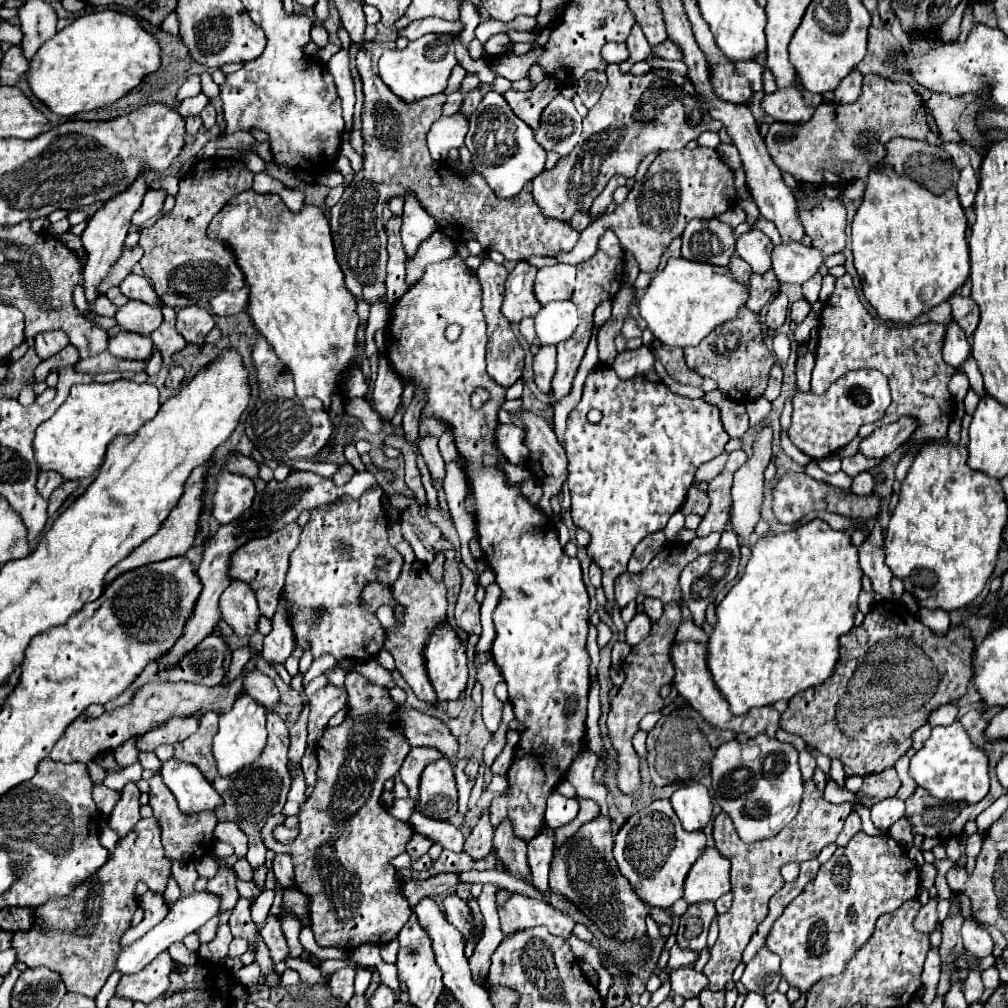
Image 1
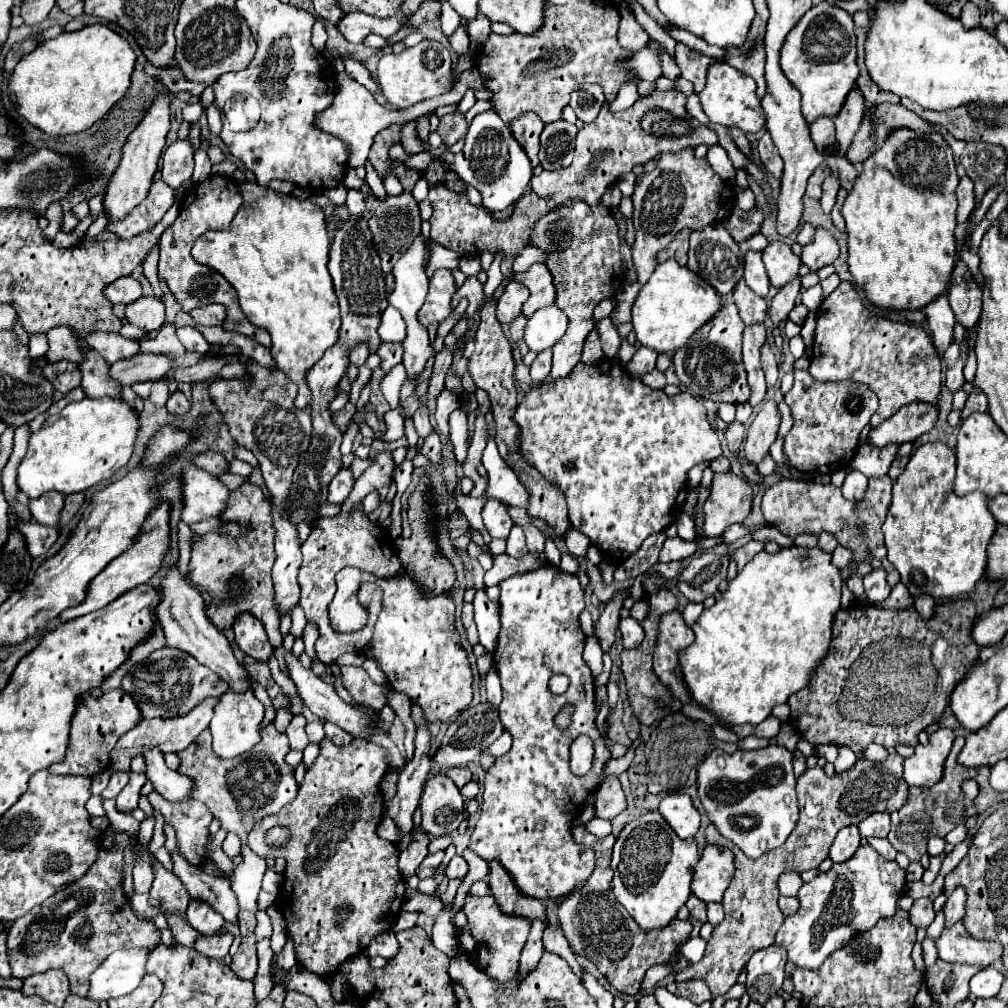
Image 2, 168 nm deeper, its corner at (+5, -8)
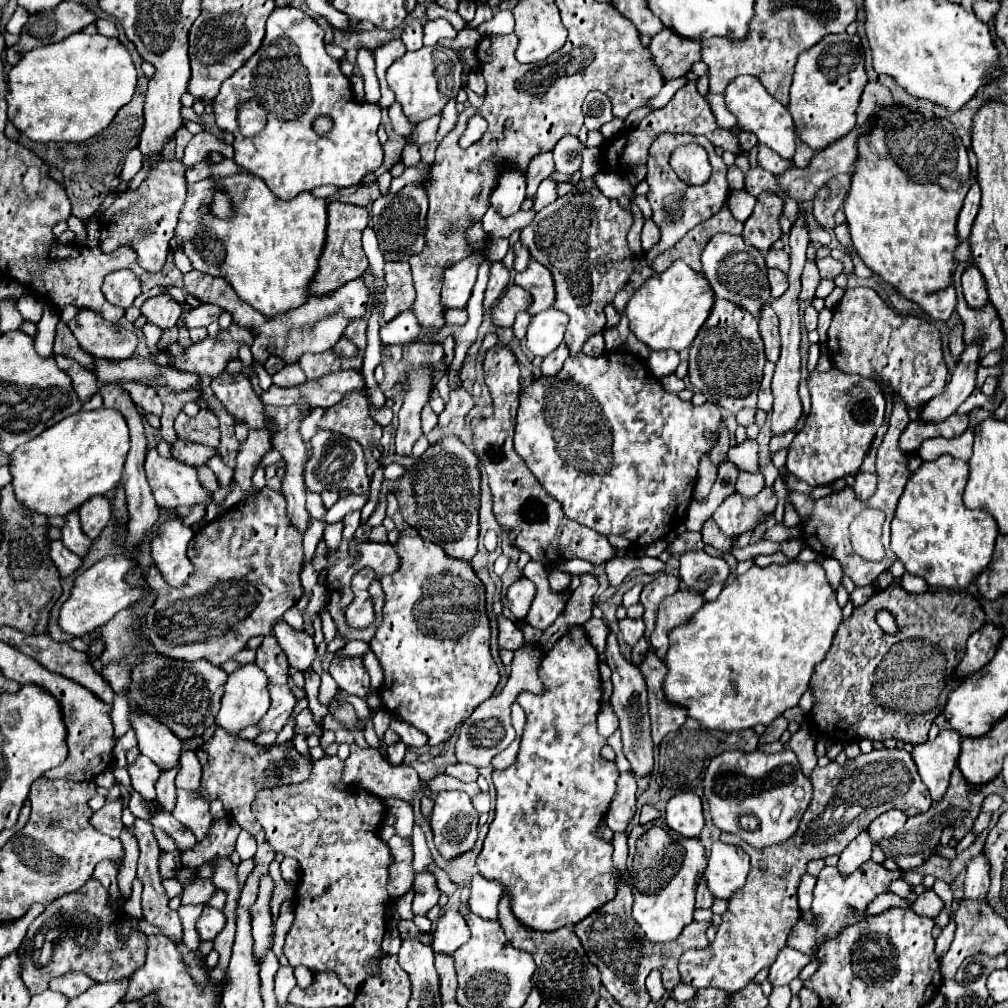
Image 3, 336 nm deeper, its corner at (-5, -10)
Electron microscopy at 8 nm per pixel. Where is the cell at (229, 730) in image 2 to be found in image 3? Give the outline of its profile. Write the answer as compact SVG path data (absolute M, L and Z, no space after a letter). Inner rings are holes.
M245 664L237 672L233 672L225 684L225 696L221 700L221 710L215 718L215 724L229 732L229 736L239 736L247 726L257 724L269 708L269 692L267 692L267 676L255 664Z

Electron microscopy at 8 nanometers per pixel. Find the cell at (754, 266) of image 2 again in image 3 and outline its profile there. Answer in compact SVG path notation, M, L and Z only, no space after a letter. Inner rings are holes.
M767 270L767 278L769 278L769 286L771 286L771 296L779 298L783 296L783 292L787 290L787 276L781 270Z

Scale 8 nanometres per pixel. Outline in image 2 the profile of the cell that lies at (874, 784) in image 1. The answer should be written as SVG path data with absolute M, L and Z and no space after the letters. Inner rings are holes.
M889 754L885 762L871 762L867 758L861 758L853 764L853 768L835 776L827 776L821 766L807 768L805 774L797 778L797 794L801 812L795 830L787 838L785 846L769 850L769 854L763 854L757 860L745 858L745 854L741 854L741 850L733 846L733 842L721 838L713 824L707 826L707 842L729 848L735 854L737 872L721 902L725 908L725 918L713 928L705 956L701 958L701 962L689 964L679 974L675 974L675 980L703 980L711 988L713 996L727 994L727 990L737 982L741 970L747 966L751 954L771 946L777 930L785 920L777 906L777 878L787 870L803 872L809 868L817 868L827 858L833 838L841 828L859 824L873 812L899 810L909 798L909 786L903 778L903 758L899 754Z

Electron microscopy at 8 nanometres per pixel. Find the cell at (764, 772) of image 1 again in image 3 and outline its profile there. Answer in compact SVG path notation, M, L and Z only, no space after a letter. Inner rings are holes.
M789 748L777 754L729 750L715 756L705 770L703 794L717 828L743 838L757 850L763 850L795 836L799 820L811 804L813 788L811 780L801 772L795 752Z

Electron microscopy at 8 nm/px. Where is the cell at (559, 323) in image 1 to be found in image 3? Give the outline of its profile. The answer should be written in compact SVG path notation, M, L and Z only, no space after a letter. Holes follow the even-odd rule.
M547 308L531 318L525 346L535 356L547 356L563 342L565 330L567 330L567 314L559 312L557 308Z

